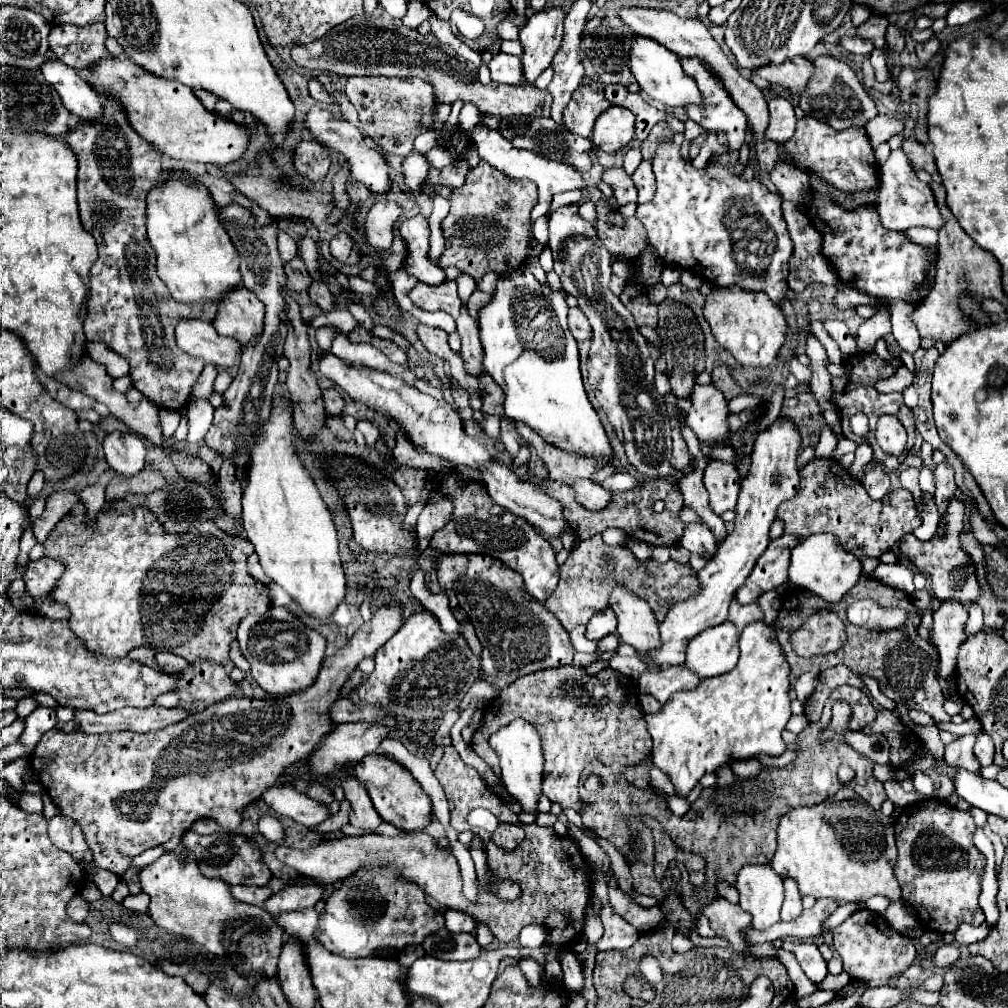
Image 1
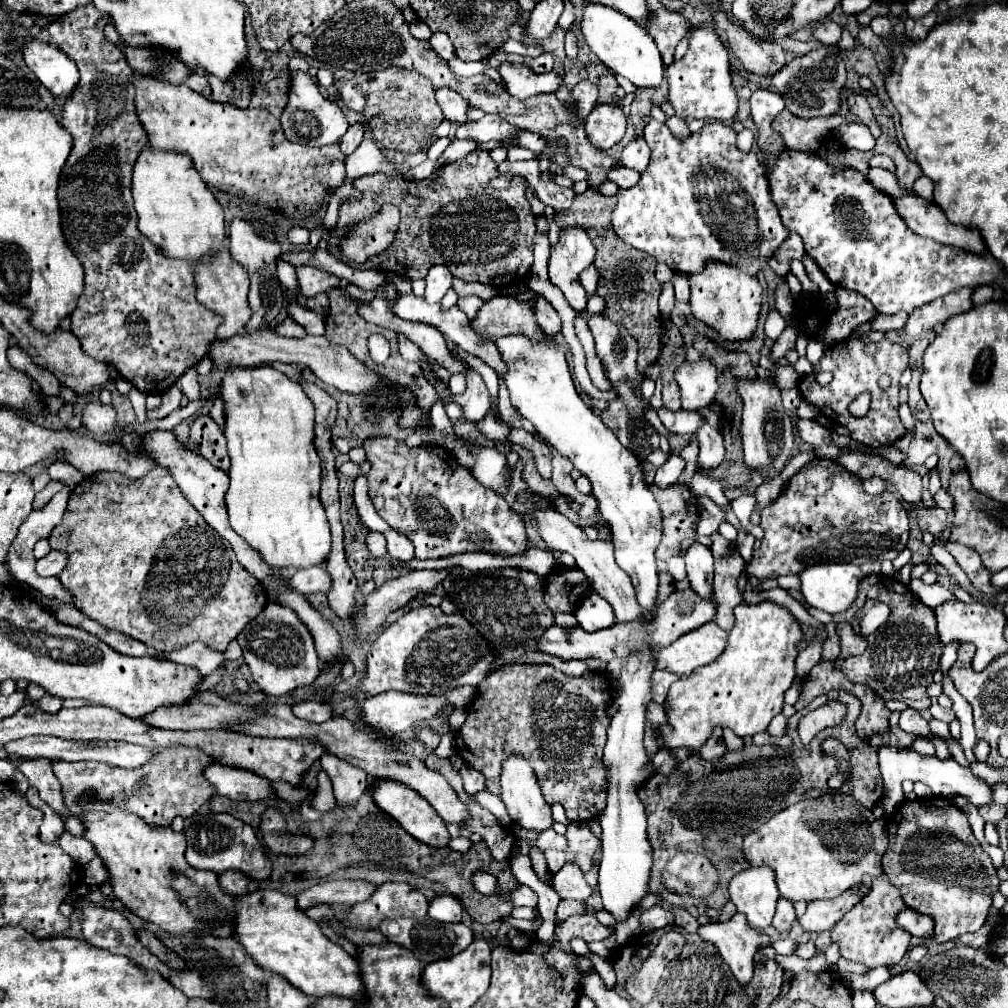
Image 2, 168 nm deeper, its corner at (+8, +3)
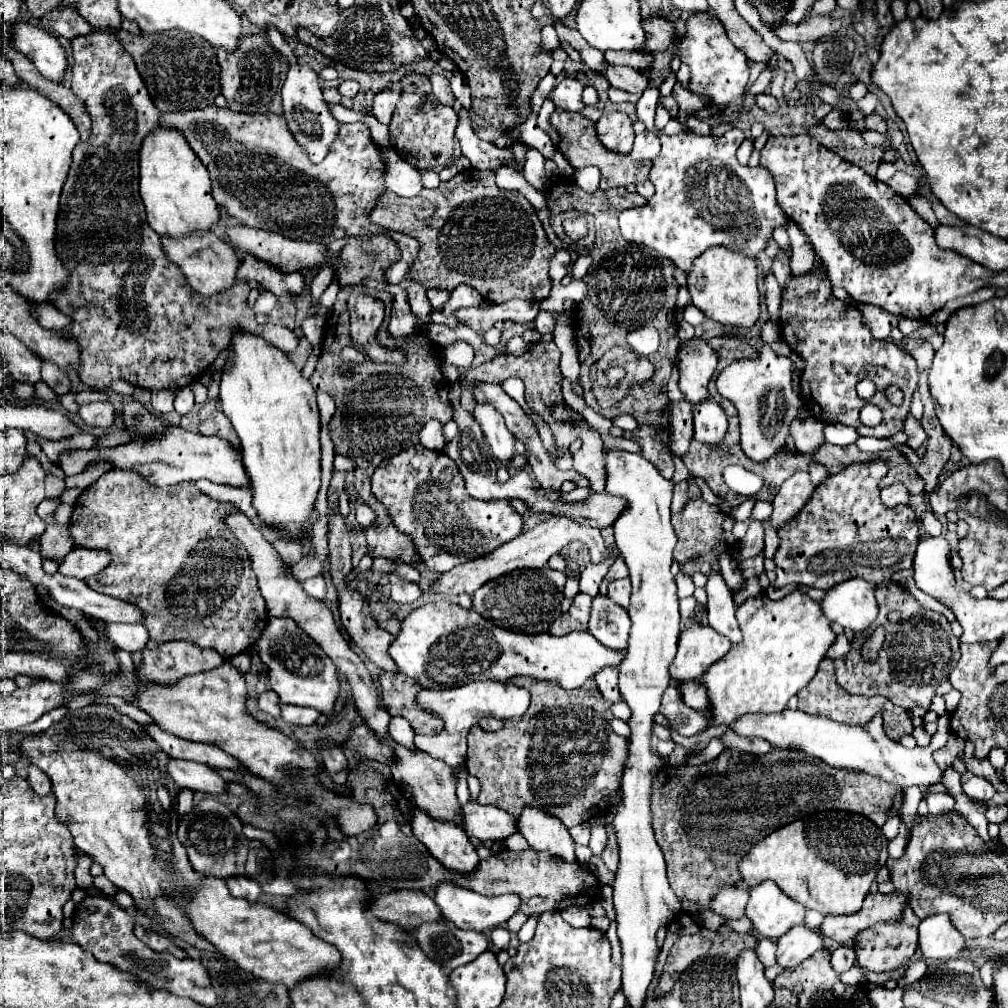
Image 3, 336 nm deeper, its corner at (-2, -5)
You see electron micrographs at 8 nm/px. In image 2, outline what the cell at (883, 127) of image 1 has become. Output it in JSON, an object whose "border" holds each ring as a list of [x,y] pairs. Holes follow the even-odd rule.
{"border":[[[783,110],[775,118],[775,130],[779,130],[785,138],[785,146],[789,150],[815,154],[817,146],[823,142],[823,134],[831,128],[839,128],[841,124],[847,124],[849,118],[845,116],[831,116],[831,118],[799,118],[791,114],[789,110]]]}

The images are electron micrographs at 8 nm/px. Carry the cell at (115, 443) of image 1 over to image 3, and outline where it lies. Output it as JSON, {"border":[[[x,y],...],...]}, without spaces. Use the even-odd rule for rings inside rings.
{"border":[[[89,402],[79,406],[79,416],[87,426],[93,428],[111,428],[115,424],[115,408],[109,402]]]}

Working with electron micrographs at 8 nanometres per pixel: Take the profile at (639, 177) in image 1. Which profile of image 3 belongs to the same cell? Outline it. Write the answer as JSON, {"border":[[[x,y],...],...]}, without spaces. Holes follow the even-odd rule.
{"border":[[[645,130],[635,136],[635,146],[631,150],[631,158],[633,160],[653,160],[659,154],[659,150],[661,150],[661,146],[659,146],[657,134]]]}

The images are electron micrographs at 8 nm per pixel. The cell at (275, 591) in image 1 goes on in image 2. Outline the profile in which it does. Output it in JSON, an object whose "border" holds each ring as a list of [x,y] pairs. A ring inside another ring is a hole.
{"border":[[[299,570],[289,578],[289,586],[301,594],[329,594],[331,578],[327,576],[327,570]]]}

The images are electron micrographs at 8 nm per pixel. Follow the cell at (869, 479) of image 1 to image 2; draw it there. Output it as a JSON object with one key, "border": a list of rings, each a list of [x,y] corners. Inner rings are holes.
{"border":[[[871,476],[871,478],[863,480],[863,488],[867,494],[881,494],[887,488],[887,482],[879,476]]]}

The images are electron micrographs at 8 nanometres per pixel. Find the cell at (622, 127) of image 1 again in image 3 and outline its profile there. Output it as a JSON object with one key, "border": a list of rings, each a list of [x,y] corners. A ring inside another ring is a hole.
{"border":[[[607,112],[597,120],[595,130],[597,130],[597,136],[605,148],[619,152],[619,154],[631,152],[635,134],[633,134],[633,122],[629,120],[627,114]]]}

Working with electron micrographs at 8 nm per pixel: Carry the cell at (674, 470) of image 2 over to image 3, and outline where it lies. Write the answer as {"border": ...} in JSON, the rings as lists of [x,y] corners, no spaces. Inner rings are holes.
{"border":[[[681,482],[681,484],[677,484],[675,486],[675,492],[673,492],[673,504],[671,504],[671,512],[673,514],[679,514],[683,508],[685,508],[685,504],[687,504],[687,484],[685,482]]]}

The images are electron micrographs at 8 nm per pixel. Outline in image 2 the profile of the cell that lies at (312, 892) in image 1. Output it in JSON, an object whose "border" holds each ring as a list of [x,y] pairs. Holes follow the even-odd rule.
{"border":[[[325,880],[313,888],[297,894],[297,906],[307,910],[317,904],[345,904],[353,906],[355,902],[365,902],[375,890],[375,884],[367,880]]]}

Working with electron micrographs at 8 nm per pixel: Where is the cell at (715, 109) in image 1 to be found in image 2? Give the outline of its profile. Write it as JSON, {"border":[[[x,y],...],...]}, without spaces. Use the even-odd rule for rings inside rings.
{"border":[[[713,28],[691,30],[687,54],[681,60],[673,60],[667,66],[667,82],[669,102],[673,104],[675,114],[683,120],[711,116],[723,118],[723,122],[729,124],[737,114],[737,96],[729,74],[729,54]]]}

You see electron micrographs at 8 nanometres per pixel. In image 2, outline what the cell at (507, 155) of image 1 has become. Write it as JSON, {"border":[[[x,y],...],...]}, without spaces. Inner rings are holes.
{"border":[[[443,88],[443,90],[437,90],[435,96],[437,96],[437,102],[439,102],[439,106],[441,106],[441,110],[449,122],[469,124],[467,114],[471,110],[471,104],[461,94],[457,94],[455,90]]]}

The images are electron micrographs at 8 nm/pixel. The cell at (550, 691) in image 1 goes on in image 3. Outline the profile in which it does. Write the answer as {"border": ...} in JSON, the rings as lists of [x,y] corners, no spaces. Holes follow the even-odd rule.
{"border":[[[513,678],[519,686],[531,692],[531,706],[521,718],[505,720],[505,728],[499,732],[485,732],[479,724],[469,730],[469,752],[467,770],[471,776],[479,778],[481,794],[479,804],[491,804],[507,810],[515,818],[525,806],[541,808],[547,814],[559,818],[567,828],[583,824],[595,816],[607,814],[609,794],[621,784],[623,766],[627,760],[627,740],[611,730],[611,704],[601,698],[593,678],[589,678],[581,688],[565,690],[555,680],[533,680],[533,678]]]}

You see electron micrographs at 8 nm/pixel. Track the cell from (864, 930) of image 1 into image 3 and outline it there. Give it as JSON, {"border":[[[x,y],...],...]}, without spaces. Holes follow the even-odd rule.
{"border":[[[911,908],[905,912],[905,920],[899,924],[877,924],[873,930],[863,932],[855,940],[855,954],[857,954],[857,964],[865,970],[871,972],[891,972],[907,964],[907,960],[915,954],[917,950],[917,926],[919,918],[913,914]]]}

